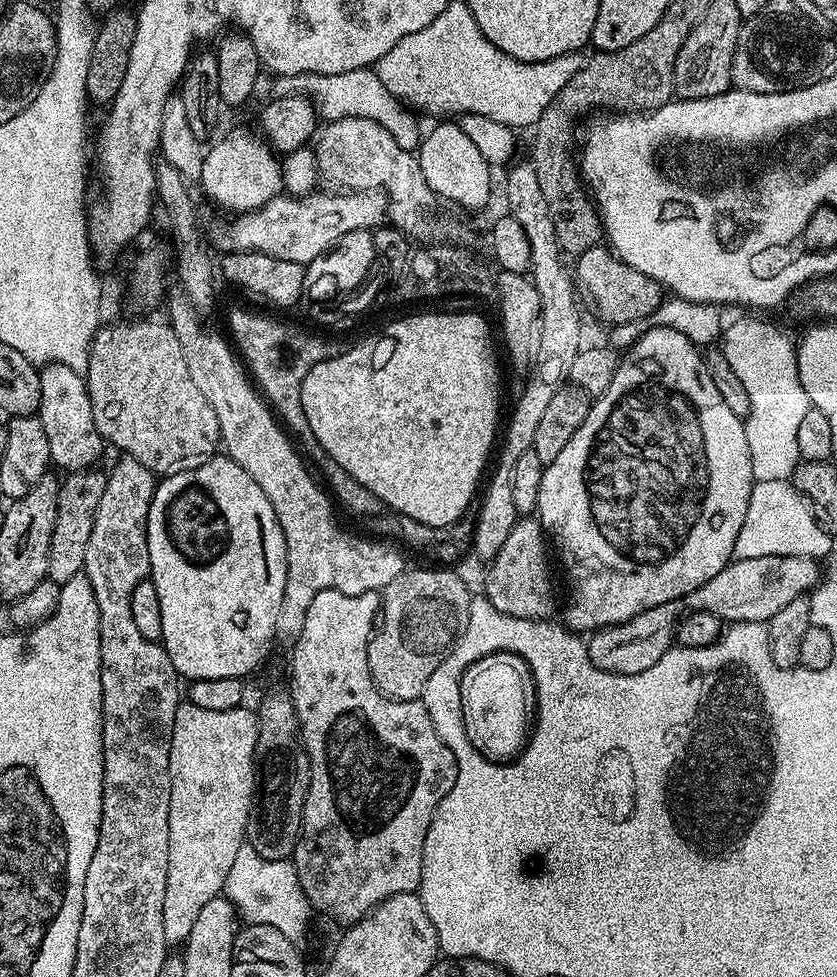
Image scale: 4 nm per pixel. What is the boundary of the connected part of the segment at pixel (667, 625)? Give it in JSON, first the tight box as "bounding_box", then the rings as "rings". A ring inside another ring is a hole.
{"bounding_box":[586,554,821,674],"rings":[[[808,554],[733,559],[717,576],[710,578],[710,582],[698,586],[698,590],[683,600],[671,600],[657,608],[639,612],[624,624],[596,629],[586,640],[590,662],[594,662],[598,670],[606,670],[610,674],[642,674],[642,670],[650,670],[650,666],[654,666],[654,662],[673,647],[676,625],[686,609],[709,612],[722,622],[763,624],[772,620],[778,610],[790,606],[794,598],[811,593],[821,576],[821,565],[819,568]]]}

